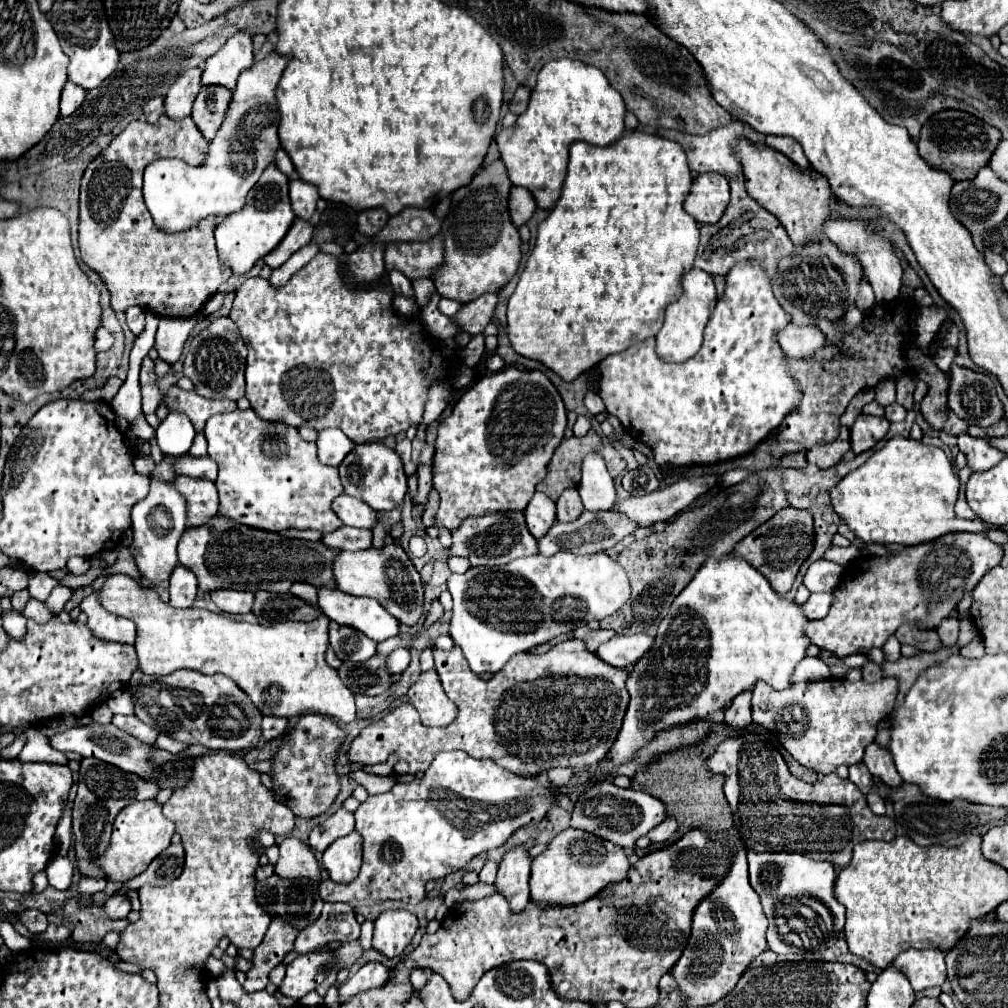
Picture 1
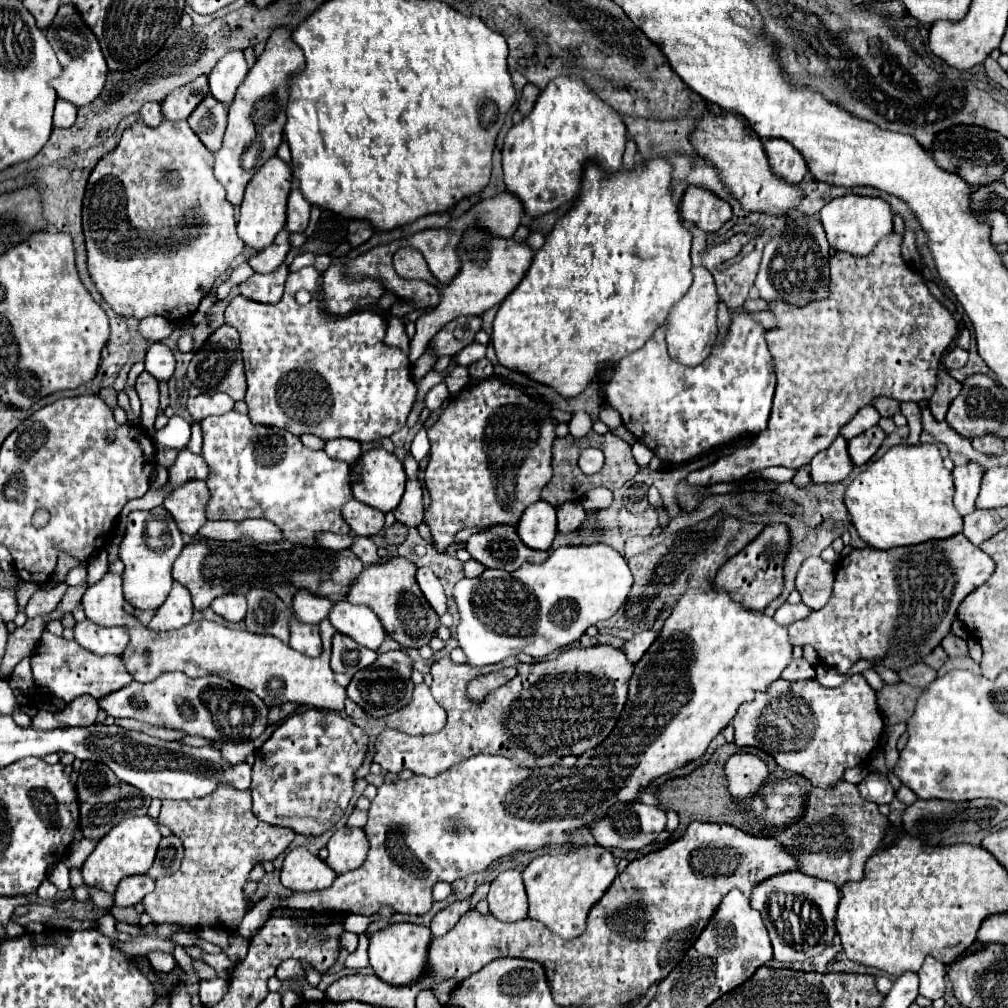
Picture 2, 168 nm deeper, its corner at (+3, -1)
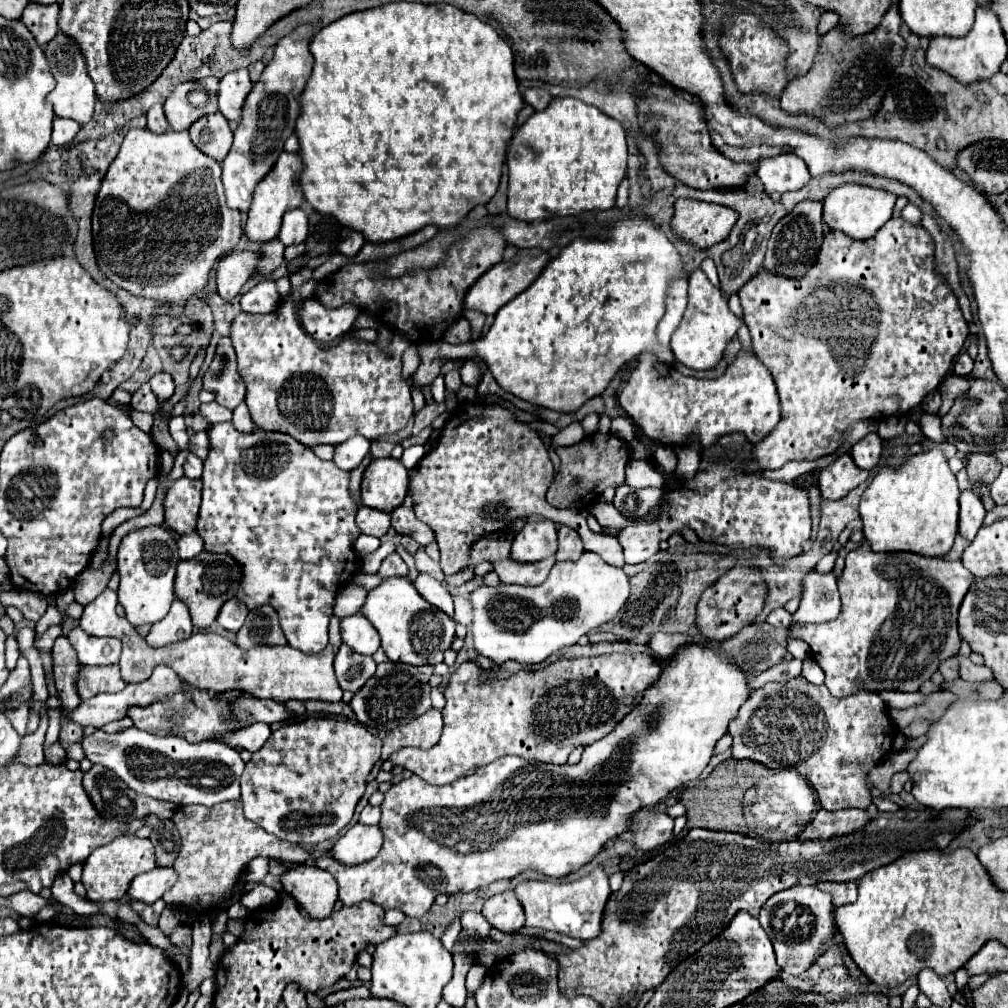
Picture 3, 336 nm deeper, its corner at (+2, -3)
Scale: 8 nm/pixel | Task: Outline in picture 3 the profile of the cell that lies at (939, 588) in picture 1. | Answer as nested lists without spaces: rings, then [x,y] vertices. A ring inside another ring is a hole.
[[[865,542],[863,546],[851,550],[847,556],[845,556],[845,568],[843,568],[843,574],[841,574],[841,580],[839,580],[839,592],[841,592],[841,614],[831,620],[831,622],[823,622],[823,624],[795,624],[789,628],[789,634],[793,638],[799,638],[799,640],[805,640],[809,646],[811,646],[811,652],[817,656],[817,664],[823,668],[825,672],[825,686],[829,688],[829,692],[837,698],[841,696],[849,696],[857,690],[869,690],[869,692],[879,692],[879,690],[901,690],[901,692],[915,692],[919,690],[919,686],[931,678],[933,672],[937,672],[939,664],[945,660],[945,658],[951,658],[959,652],[959,642],[961,642],[961,636],[957,632],[957,612],[959,612],[959,606],[969,590],[969,586],[973,584],[973,574],[963,566],[961,560],[947,560],[945,556],[937,556],[937,558],[927,558],[927,556],[921,556],[921,554],[913,554],[913,552],[873,552],[869,548],[869,544]]]

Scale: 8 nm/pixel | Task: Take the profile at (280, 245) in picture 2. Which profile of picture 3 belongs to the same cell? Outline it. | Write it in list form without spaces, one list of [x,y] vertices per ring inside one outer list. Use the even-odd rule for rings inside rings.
[[[233,250],[227,254],[217,268],[217,294],[223,300],[233,300],[241,286],[257,272],[257,264],[261,262],[261,252],[249,250]]]

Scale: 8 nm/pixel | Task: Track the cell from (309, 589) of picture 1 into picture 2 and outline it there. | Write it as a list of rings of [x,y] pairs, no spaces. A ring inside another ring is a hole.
[[[306,590],[298,592],[296,598],[294,598],[296,616],[298,616],[300,620],[304,620],[306,624],[318,624],[318,622],[322,622],[324,618],[328,618],[332,606],[334,606],[332,600],[322,598],[322,596],[314,596],[314,594],[306,592]]]

